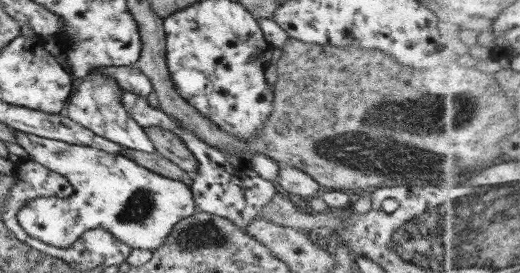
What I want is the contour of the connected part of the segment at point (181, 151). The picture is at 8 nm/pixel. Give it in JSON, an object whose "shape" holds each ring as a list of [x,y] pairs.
{"shape":[[[161,126],[148,127],[144,130],[156,151],[163,157],[170,159],[181,169],[192,174],[198,170],[197,158],[177,134],[163,129]]]}

